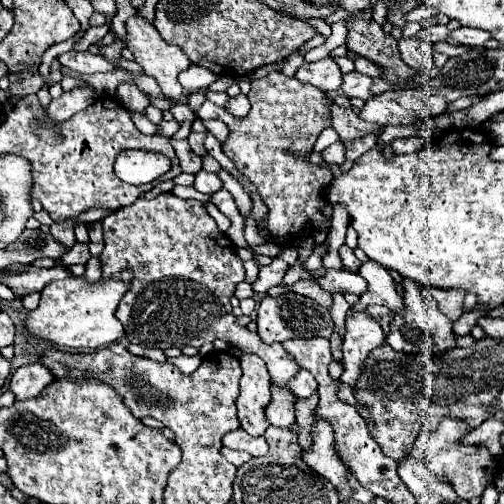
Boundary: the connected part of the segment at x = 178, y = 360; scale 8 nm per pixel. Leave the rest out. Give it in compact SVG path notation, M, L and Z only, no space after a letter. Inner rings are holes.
M180 355L180 357L174 357L174 359L168 359L172 365L176 365L182 373L194 373L196 367L202 363L202 355L194 355L194 357L186 357L186 355Z

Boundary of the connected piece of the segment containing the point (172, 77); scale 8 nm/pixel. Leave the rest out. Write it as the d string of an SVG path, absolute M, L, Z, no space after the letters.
M138 13L132 15L124 23L124 27L126 27L126 47L134 53L134 61L144 69L146 75L150 75L150 77L156 79L156 83L160 85L160 89L164 91L164 95L168 95L172 99L182 97L182 87L180 87L180 83L178 83L176 77L178 77L180 71L184 71L186 67L190 67L188 57L178 47L168 45L164 39L160 39L156 27L148 19L144 19L142 15L138 15Z

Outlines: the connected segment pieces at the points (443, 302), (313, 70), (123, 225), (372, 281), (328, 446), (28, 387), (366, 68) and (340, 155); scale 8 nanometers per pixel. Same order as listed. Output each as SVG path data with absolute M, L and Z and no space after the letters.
M430 287L430 289L428 289L428 293L430 293L430 295L434 295L434 299L438 301L440 311L442 311L442 313L446 313L452 321L456 321L456 319L464 313L464 309L462 309L462 303L464 303L464 297L466 297L466 293L464 293L464 291L442 293L440 289Z
M332 57L314 61L314 63L304 63L296 71L296 77L302 83L310 83L310 85L318 87L324 93L338 91L340 85L342 85L342 73L340 73L340 69L338 69L338 65Z
M158 193L154 199L138 199L130 207L124 207L118 213L102 219L102 233L102 279L108 279L110 275L116 275L124 269L134 275L130 289L124 293L116 311L116 317L122 323L130 343L150 345L164 351L168 347L184 345L200 349L204 343L222 339L234 347L240 347L240 351L244 353L256 353L260 359L264 359L272 381L280 387L284 387L300 369L280 343L266 345L258 333L252 333L244 325L240 325L236 315L232 313L230 297L234 295L236 285L244 281L244 261L236 255L234 243L218 229L216 221L208 215L204 203L196 199L180 199L174 193Z
M368 261L368 263L360 265L358 273L368 281L368 291L360 297L360 301L354 305L354 309L364 311L372 303L384 305L394 313L406 309L406 305L402 301L402 295L396 293L396 287L394 287L394 281L392 281L390 273L382 265L378 265L374 261Z
M314 419L312 423L312 449L308 453L302 453L304 461L320 475L324 475L338 491L340 501L350 499L350 487L348 487L348 469L338 459L334 451L334 431L328 423L322 423L322 419Z
M34 363L20 367L16 373L10 377L10 391L16 395L18 401L22 399L32 399L40 395L40 391L54 381L54 375L48 367Z
M352 57L352 61L354 61L354 69L356 69L358 73L362 73L362 75L368 75L368 77L380 77L380 75L382 75L382 71L380 71L372 61L368 61L368 59Z
M336 141L334 145L326 147L326 149L322 151L322 159L324 159L326 163L330 163L330 165L340 165L340 163L344 161L344 145L342 145L340 141Z

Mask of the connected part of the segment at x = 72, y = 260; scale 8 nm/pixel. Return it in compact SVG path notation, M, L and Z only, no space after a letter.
M75 243L71 250L62 257L62 263L64 266L73 264L85 265L90 257L91 254L87 244Z

